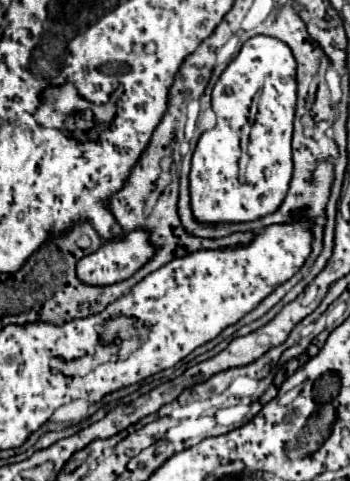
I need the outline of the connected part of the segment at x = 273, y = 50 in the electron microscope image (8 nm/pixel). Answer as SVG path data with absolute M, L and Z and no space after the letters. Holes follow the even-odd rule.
M256 35L248 39L214 85L212 109L218 115L218 123L214 129L200 135L192 157L190 209L198 223L216 225L256 221L274 213L282 205L292 177L290 139L293 134L296 100L296 61L290 47L268 35ZM260 91L258 117L252 125L250 135L250 161L246 179L246 171L244 177L240 177L238 169L240 129L246 125L250 103L254 95L260 95Z

